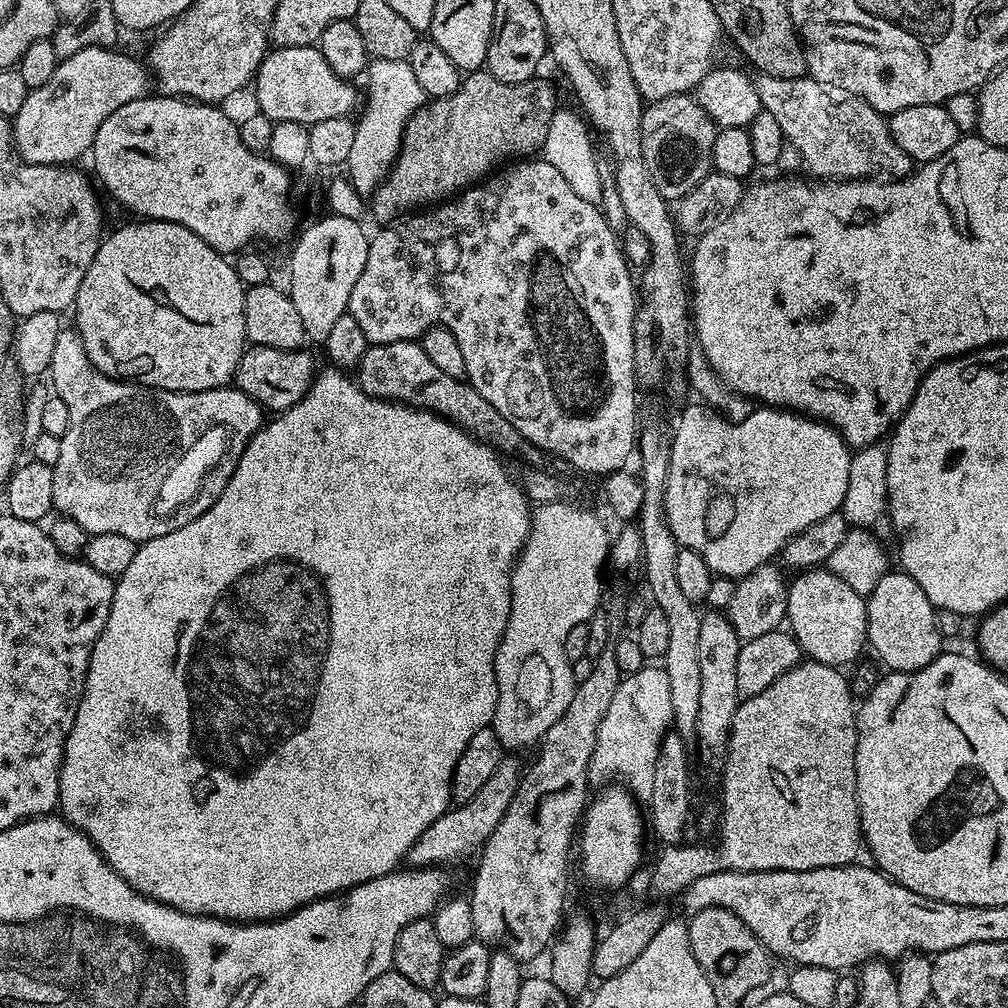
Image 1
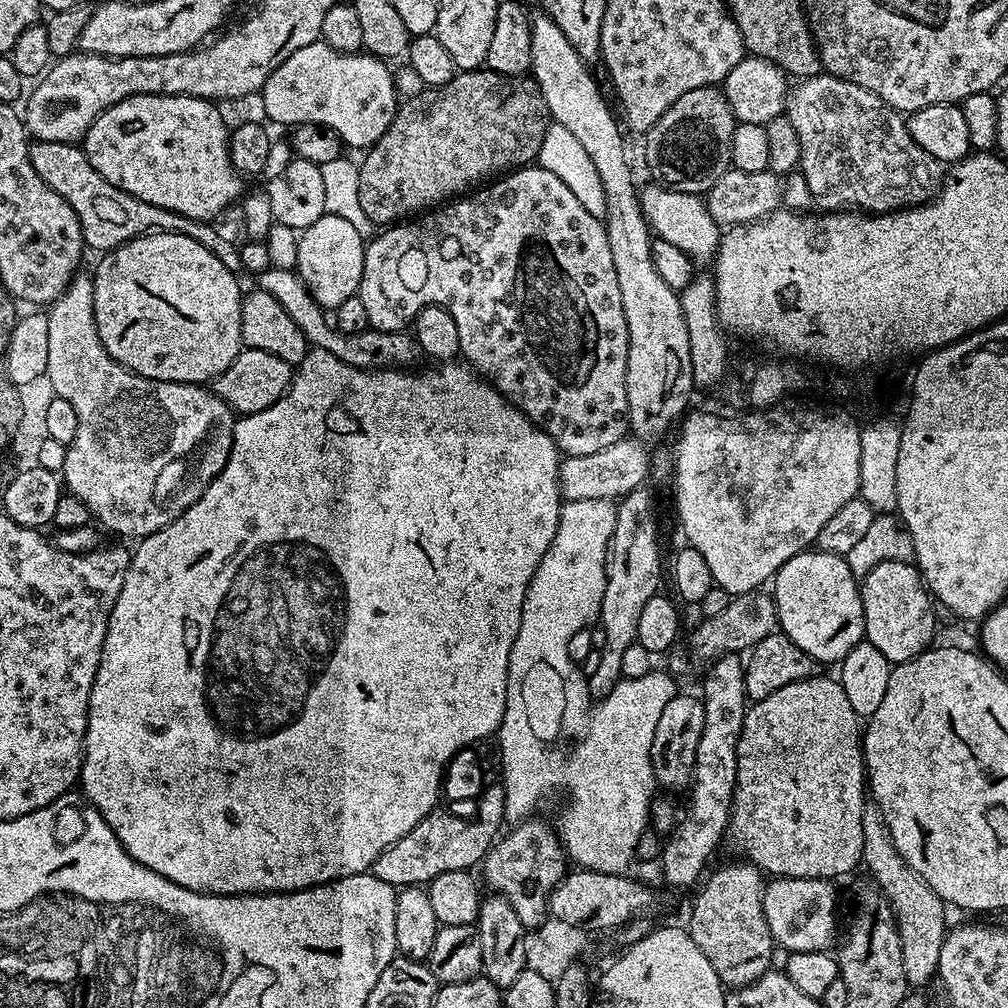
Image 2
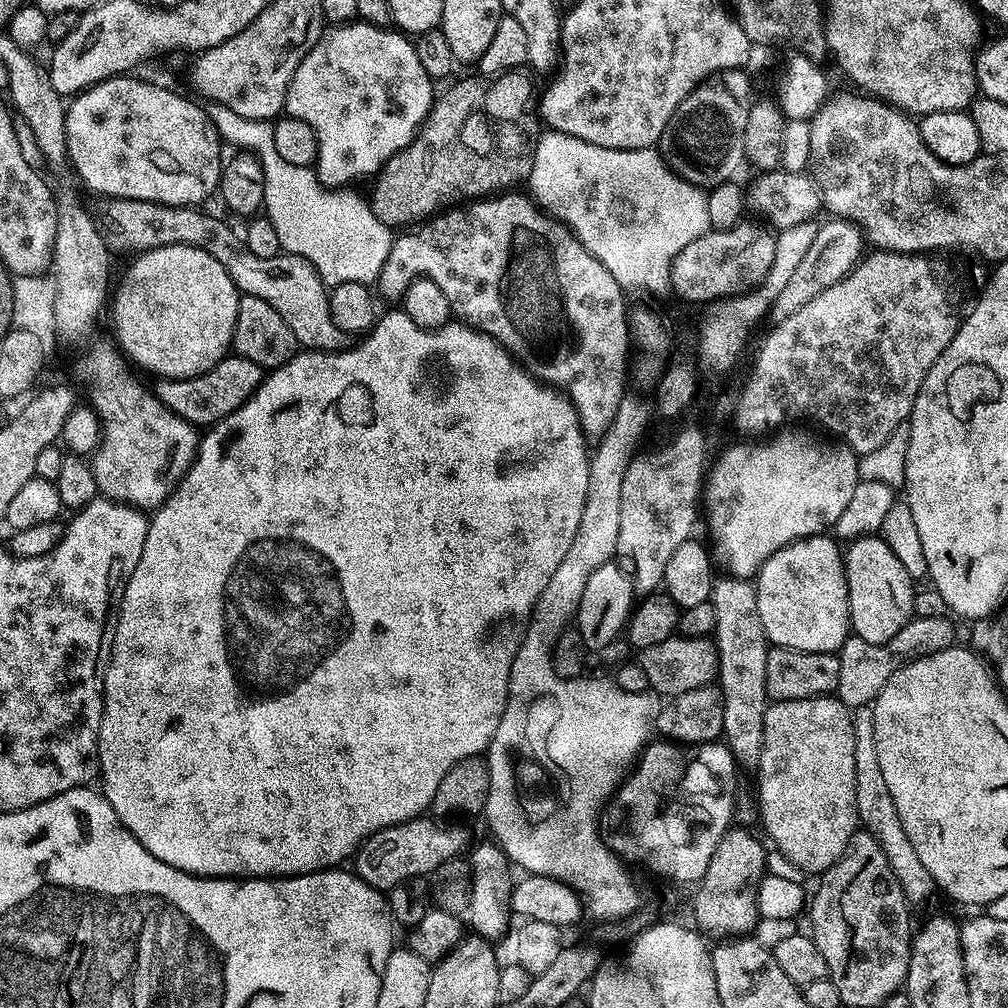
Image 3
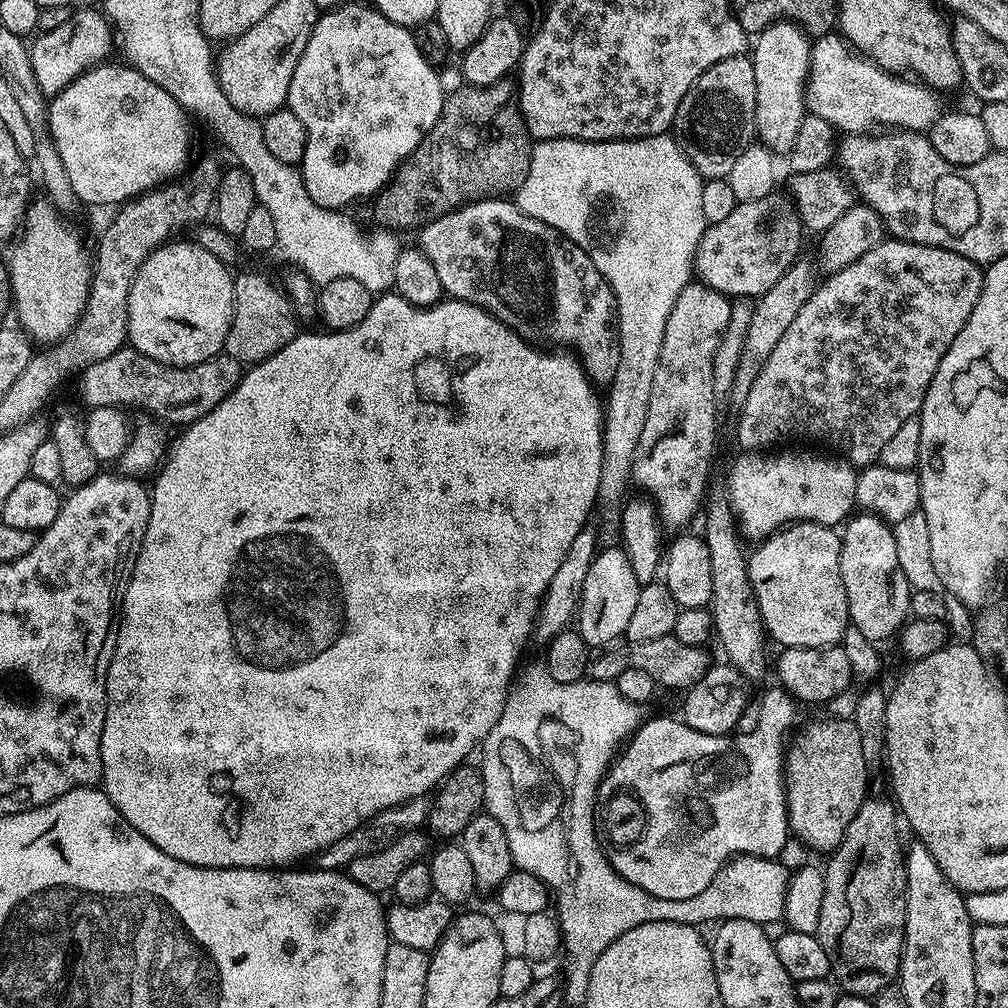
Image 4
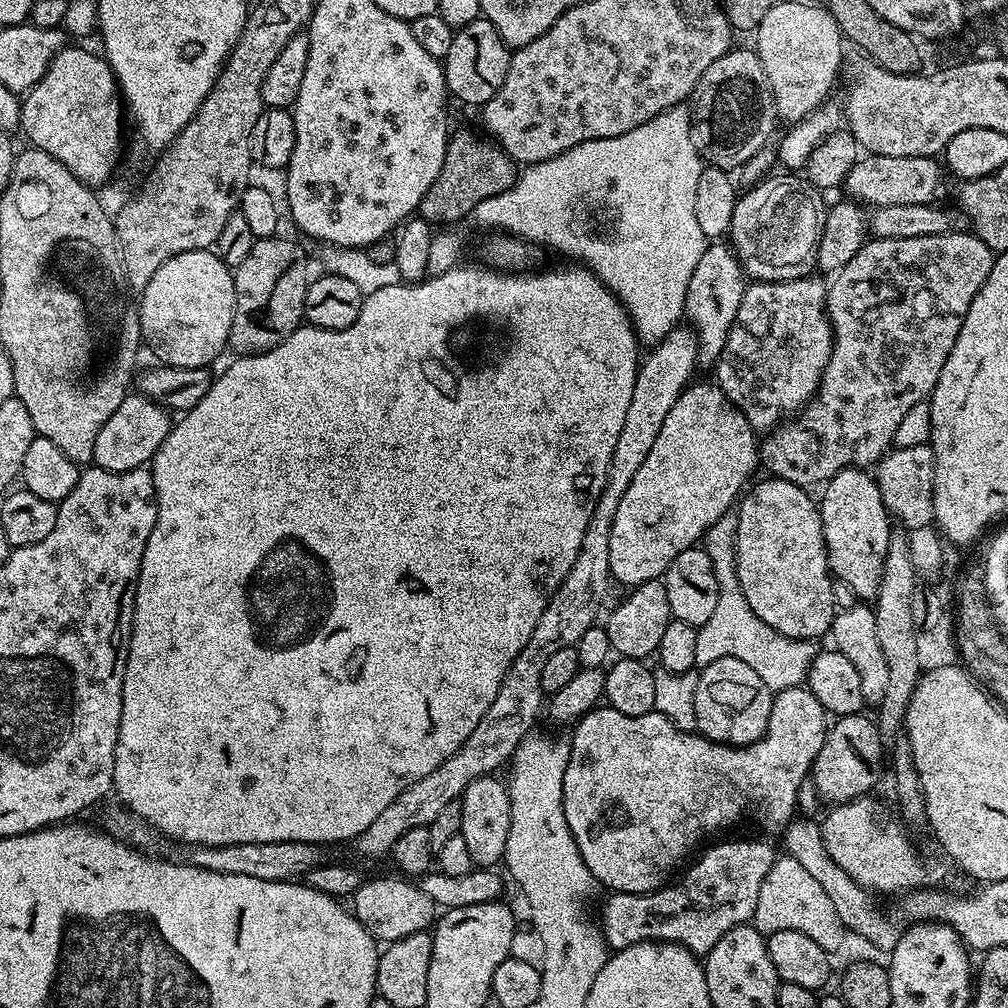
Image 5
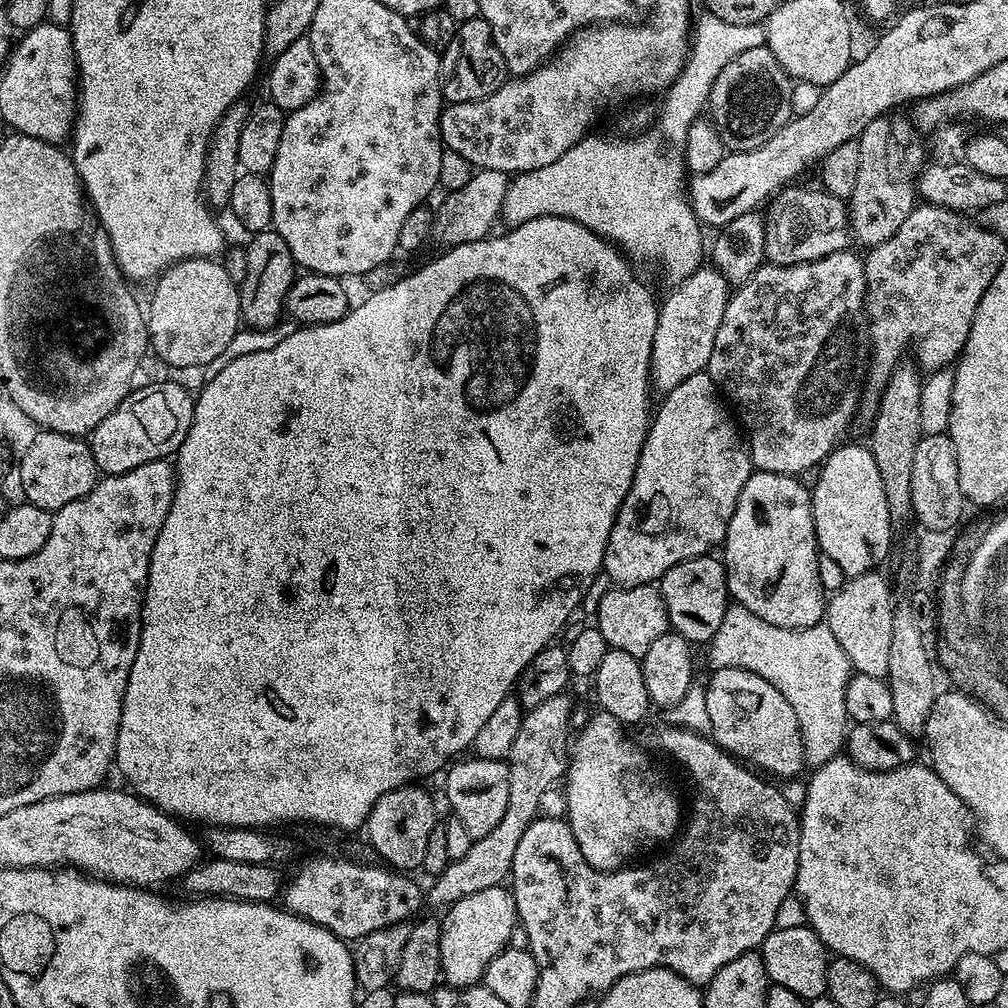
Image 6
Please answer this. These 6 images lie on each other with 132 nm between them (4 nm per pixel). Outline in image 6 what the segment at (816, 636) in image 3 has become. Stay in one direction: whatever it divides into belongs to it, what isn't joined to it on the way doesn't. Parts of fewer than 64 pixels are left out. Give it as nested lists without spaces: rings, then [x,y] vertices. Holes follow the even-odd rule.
[[[753,471],[738,494],[738,506],[734,506],[734,518],[730,518],[722,545],[729,597],[746,606],[750,614],[758,614],[762,622],[783,628],[809,628],[826,616],[812,498],[798,481],[796,476]]]

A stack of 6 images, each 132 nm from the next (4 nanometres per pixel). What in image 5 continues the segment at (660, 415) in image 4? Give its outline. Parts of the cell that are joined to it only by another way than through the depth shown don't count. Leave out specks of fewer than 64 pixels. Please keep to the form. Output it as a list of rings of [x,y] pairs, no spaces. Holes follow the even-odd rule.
[[[724,242],[709,243],[705,247],[698,266],[694,266],[694,274],[690,274],[690,286],[686,286],[686,302],[684,303],[687,323],[696,334],[696,359],[701,365],[715,365],[717,358],[722,354],[722,346],[726,346],[726,338],[734,322],[734,314],[738,314],[738,306],[742,306],[742,294],[745,287],[745,273],[732,248]]]

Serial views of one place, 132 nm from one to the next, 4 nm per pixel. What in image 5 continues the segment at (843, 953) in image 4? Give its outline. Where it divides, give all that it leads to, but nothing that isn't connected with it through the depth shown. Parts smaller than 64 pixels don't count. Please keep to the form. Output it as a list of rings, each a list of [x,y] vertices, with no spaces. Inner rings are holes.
[[[893,531],[882,566],[882,582],[874,601],[874,611],[878,622],[878,643],[882,645],[882,654],[886,657],[886,666],[890,673],[886,689],[886,698],[878,706],[880,713],[874,719],[880,728],[880,736],[885,742],[901,739],[904,732],[904,720],[908,716],[910,698],[920,681],[922,667],[918,662],[917,633],[914,626],[914,594],[918,587],[918,573],[910,556],[908,532]]]

